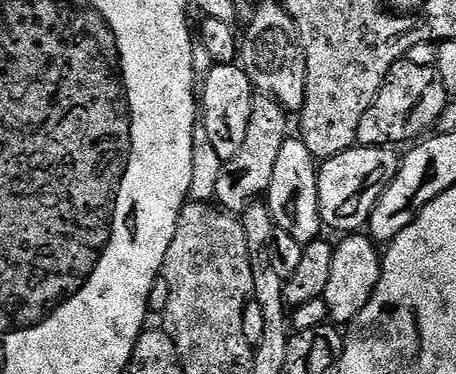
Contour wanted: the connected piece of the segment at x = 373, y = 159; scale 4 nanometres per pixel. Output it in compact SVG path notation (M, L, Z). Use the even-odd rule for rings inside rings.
M355 145L353 147L348 148L344 153L336 153L336 157L332 157L331 159L323 159L321 160L320 166L318 168L318 183L319 183L319 205L320 205L320 217L322 218L323 228L331 229L334 231L342 231L338 233L358 233L363 230L369 224L370 214L372 213L372 209L377 203L380 201L380 197L384 193L384 189L388 189L388 185L391 181L396 177L396 173L400 169L400 165L402 164L402 155L399 154L393 146L390 145Z

